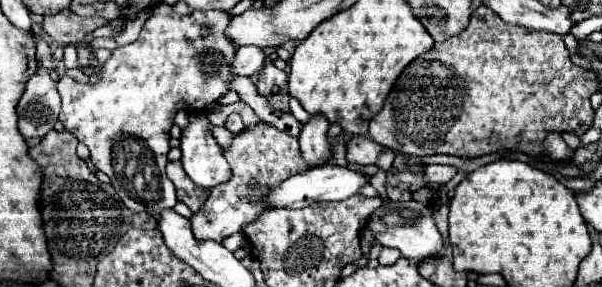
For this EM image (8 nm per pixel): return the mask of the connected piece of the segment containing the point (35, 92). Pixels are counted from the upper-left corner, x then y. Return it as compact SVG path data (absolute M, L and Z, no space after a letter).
M38 67L36 73L28 79L26 91L18 101L18 127L20 133L28 137L44 137L60 113L60 95L56 81L50 77L50 69Z

